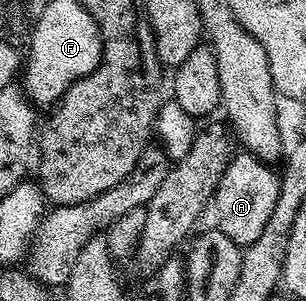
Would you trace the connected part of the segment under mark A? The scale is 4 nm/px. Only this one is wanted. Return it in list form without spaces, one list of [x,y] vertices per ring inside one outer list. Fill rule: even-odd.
[[[247,151],[237,152],[229,161],[215,191],[215,224],[234,244],[247,247],[254,243],[254,239],[258,239],[258,235],[262,235],[266,219],[270,219],[270,211],[274,211],[274,203],[278,203],[279,190],[280,178],[269,162]]]

